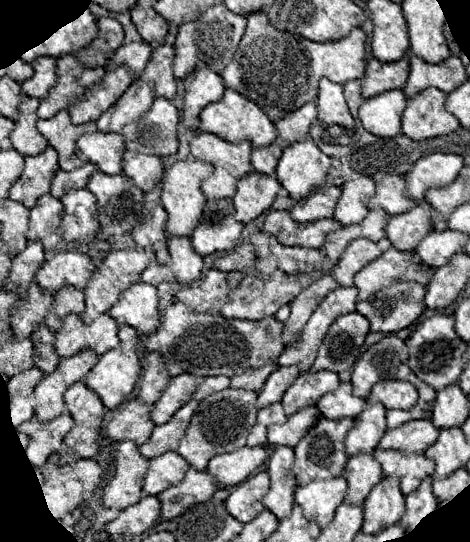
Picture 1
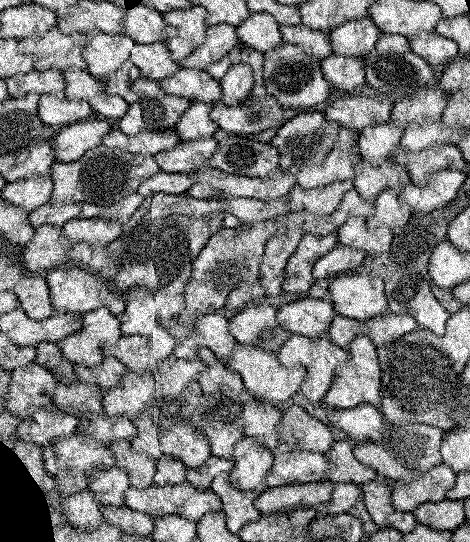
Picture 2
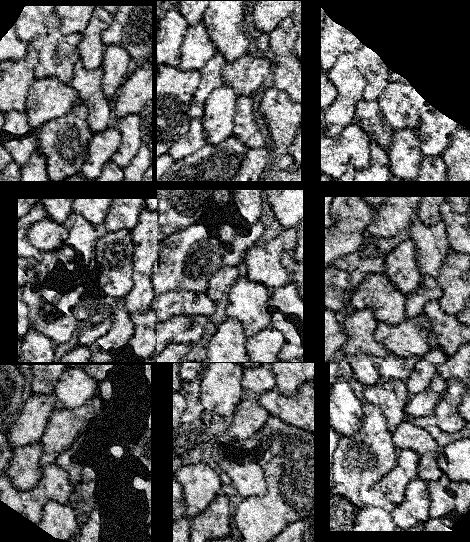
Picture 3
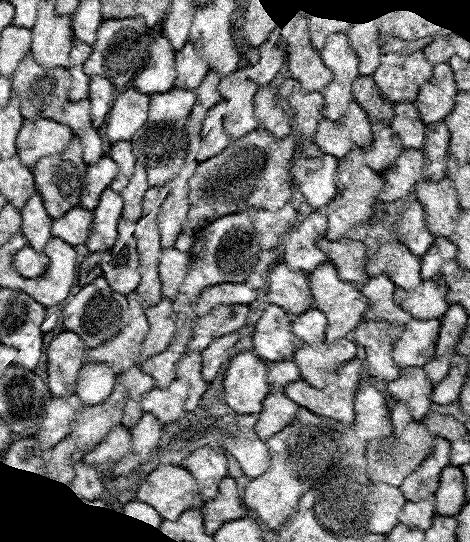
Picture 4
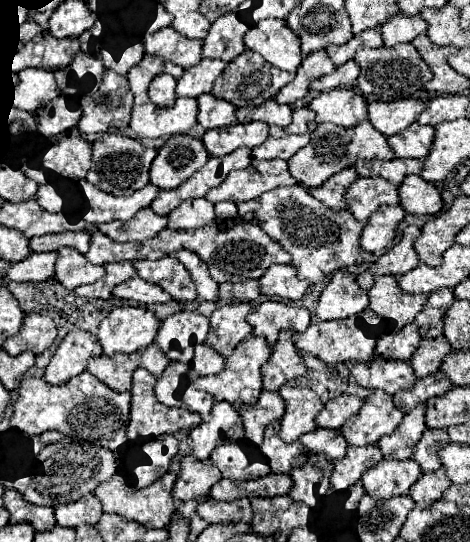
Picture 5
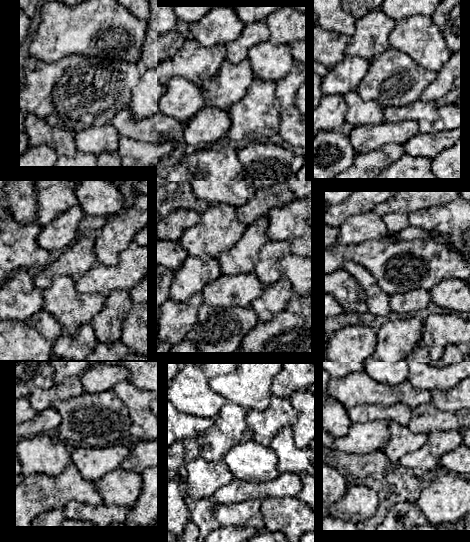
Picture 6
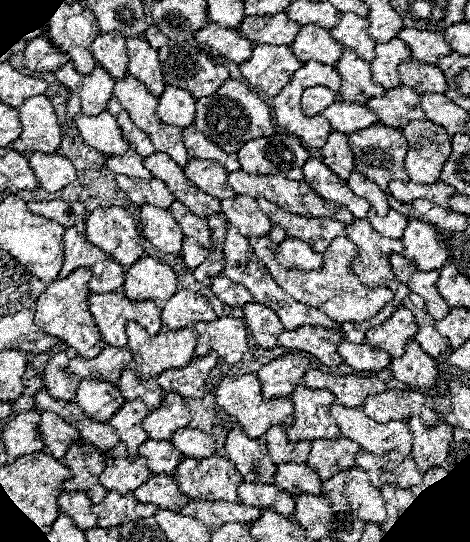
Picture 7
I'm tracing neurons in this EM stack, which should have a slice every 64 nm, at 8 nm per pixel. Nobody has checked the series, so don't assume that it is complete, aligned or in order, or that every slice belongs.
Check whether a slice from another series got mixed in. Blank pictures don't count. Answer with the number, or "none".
none

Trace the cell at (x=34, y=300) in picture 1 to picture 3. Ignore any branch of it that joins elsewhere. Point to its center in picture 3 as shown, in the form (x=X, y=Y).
(x=405, y=157)

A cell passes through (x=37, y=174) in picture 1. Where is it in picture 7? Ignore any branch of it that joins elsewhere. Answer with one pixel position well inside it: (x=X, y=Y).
(x=161, y=489)

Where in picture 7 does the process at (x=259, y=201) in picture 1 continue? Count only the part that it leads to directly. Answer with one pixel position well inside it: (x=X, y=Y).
(x=149, y=278)

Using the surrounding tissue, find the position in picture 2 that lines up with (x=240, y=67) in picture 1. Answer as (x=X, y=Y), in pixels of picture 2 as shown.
(x=400, y=405)

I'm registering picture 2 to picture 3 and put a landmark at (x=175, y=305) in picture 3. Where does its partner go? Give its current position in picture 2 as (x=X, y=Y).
(x=277, y=258)

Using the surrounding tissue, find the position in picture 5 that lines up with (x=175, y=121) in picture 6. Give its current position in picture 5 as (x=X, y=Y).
(x=27, y=114)

